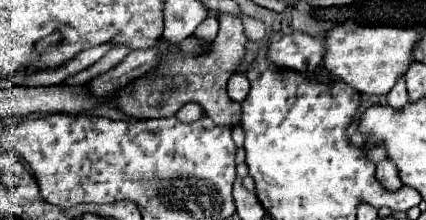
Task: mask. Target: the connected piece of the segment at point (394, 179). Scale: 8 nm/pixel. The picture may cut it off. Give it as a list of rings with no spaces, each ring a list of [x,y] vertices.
[[[390,161],[378,163],[378,167],[376,167],[376,179],[382,183],[384,189],[390,189],[390,191],[402,187],[402,181],[398,177],[398,171],[396,171],[396,167]]]

